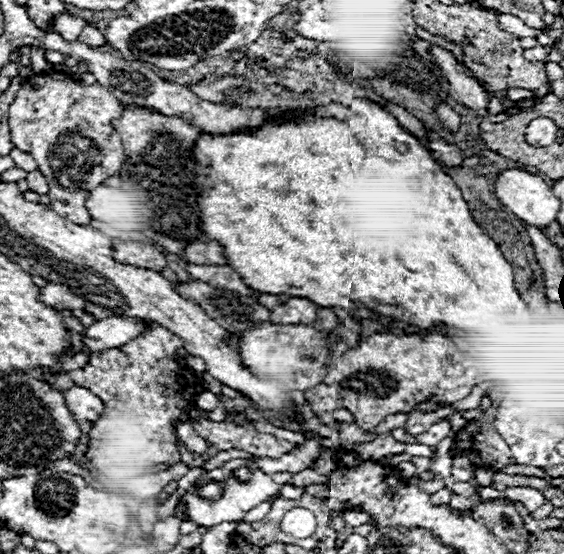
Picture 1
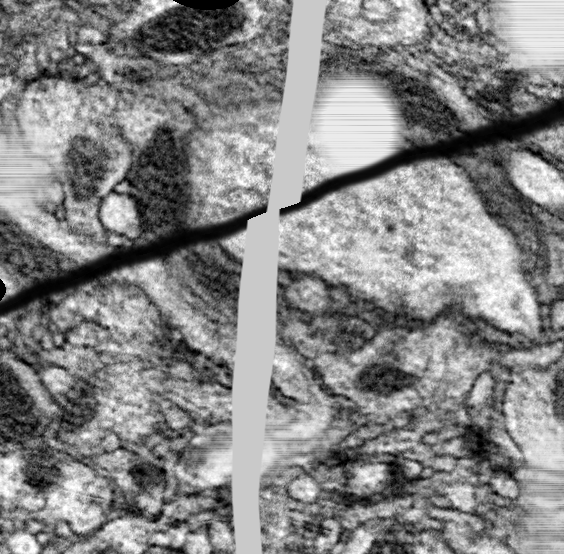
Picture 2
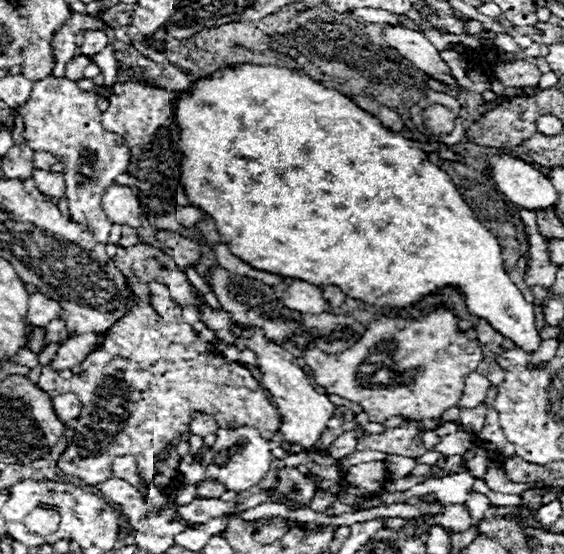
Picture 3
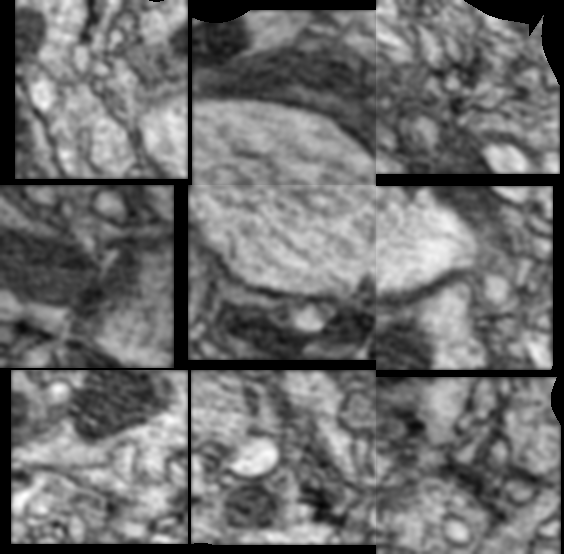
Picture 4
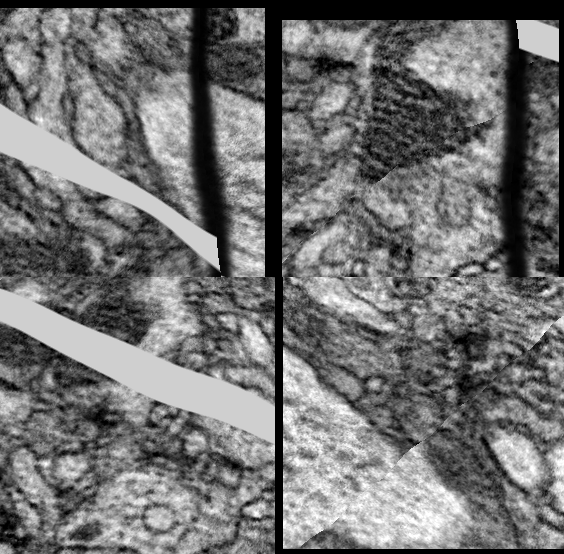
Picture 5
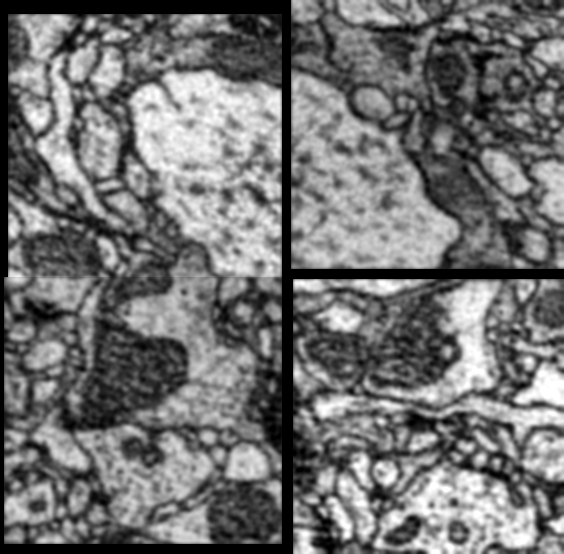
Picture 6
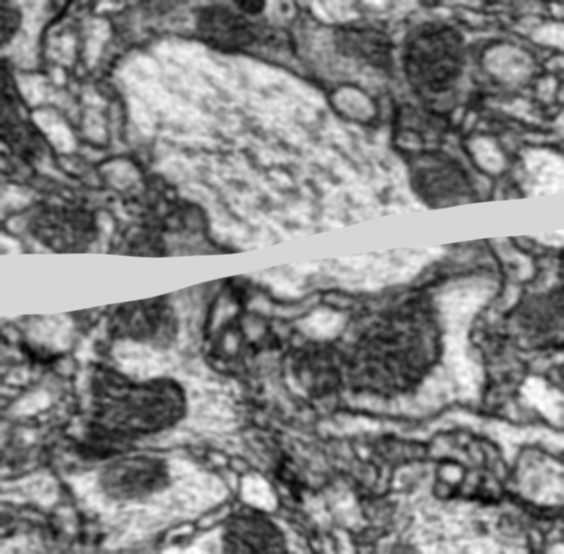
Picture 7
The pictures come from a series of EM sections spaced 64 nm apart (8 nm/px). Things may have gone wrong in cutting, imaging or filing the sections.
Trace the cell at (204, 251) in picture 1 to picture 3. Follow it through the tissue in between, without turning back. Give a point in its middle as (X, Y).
(189, 216)

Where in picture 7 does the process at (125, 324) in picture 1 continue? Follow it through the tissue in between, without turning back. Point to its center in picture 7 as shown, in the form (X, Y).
(26, 407)

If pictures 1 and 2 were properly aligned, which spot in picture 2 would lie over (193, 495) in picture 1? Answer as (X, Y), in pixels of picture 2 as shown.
(175, 464)

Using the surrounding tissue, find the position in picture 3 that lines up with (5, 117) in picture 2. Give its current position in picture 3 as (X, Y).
(10, 114)

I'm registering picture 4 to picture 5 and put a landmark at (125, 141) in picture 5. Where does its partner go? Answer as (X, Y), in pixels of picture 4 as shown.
(128, 151)

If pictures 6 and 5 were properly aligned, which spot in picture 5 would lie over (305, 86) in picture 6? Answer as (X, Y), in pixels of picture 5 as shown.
(250, 110)

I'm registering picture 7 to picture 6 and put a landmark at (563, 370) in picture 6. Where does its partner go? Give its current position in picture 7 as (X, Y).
(551, 378)

